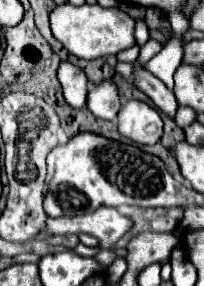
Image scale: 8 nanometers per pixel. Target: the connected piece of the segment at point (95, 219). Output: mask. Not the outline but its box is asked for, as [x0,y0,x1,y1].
[41,206,133,267]

